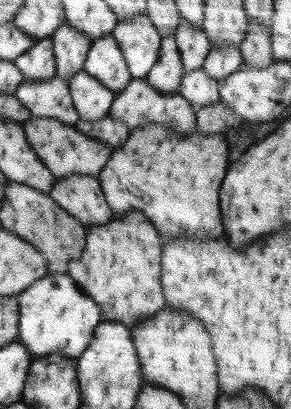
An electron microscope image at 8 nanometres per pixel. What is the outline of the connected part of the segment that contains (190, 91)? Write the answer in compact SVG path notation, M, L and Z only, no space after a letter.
M203 67L184 73L179 93L196 108L220 102L219 82L211 78Z

